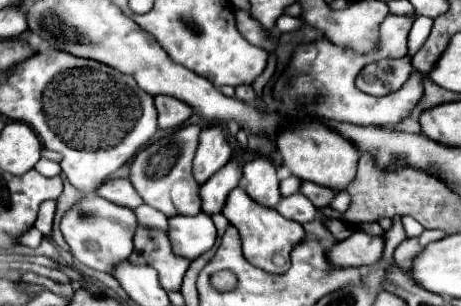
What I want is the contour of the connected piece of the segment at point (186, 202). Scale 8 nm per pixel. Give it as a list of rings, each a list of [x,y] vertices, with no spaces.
[[[197,125],[183,127],[171,135],[155,141],[155,143],[151,143],[143,151],[139,151],[139,155],[131,163],[129,179],[135,187],[135,191],[141,195],[141,199],[147,205],[159,209],[167,217],[201,213],[199,185],[195,183],[195,179],[191,175],[191,161],[195,157],[199,131],[201,129]]]

